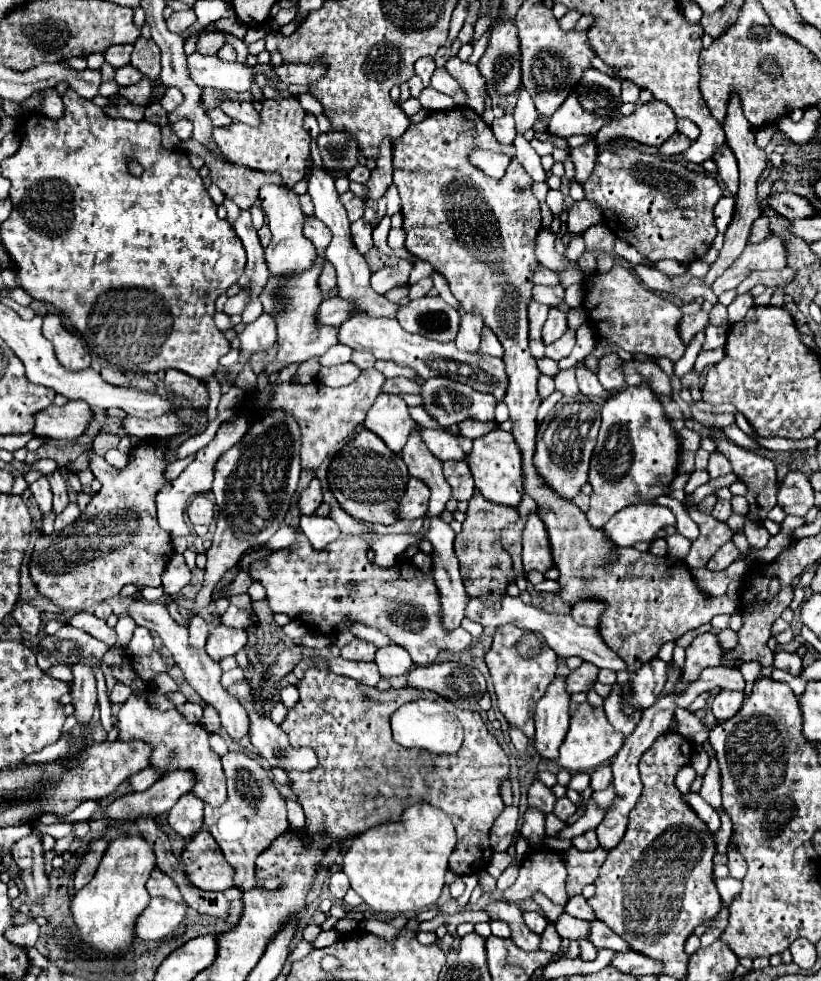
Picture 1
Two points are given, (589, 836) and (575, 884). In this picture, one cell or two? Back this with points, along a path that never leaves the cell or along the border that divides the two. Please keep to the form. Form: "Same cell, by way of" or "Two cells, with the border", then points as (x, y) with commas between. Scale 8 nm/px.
Two cells, with the border (574, 846), (579, 851), (582, 852), (591, 852), (597, 850), (600, 846)

